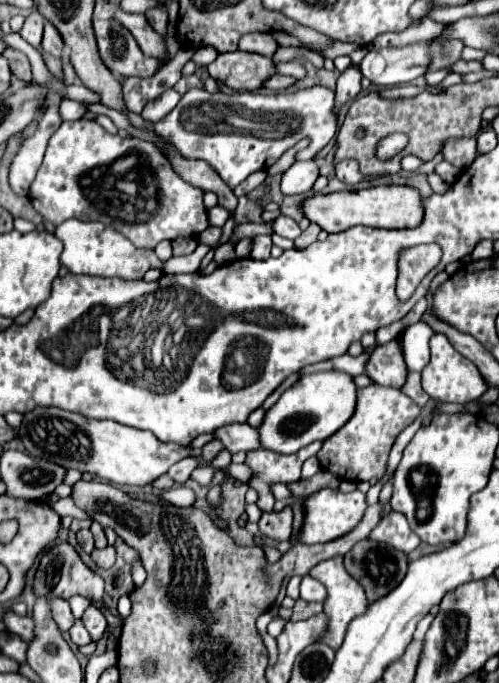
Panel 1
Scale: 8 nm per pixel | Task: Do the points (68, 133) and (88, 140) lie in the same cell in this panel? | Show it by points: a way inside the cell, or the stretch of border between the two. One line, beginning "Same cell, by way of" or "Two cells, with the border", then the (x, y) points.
Same cell, by way of (84, 138)

